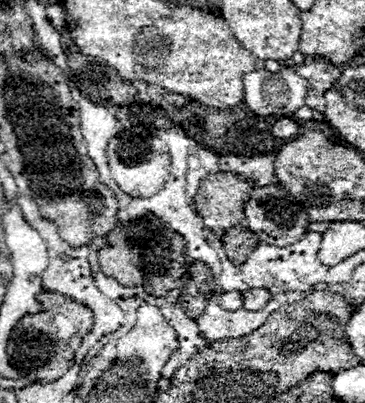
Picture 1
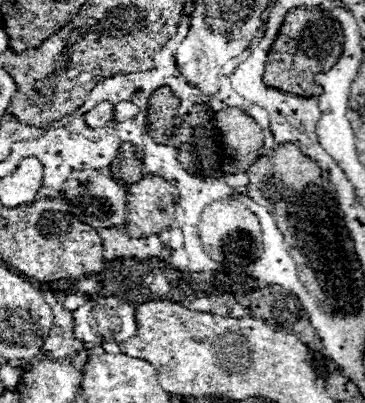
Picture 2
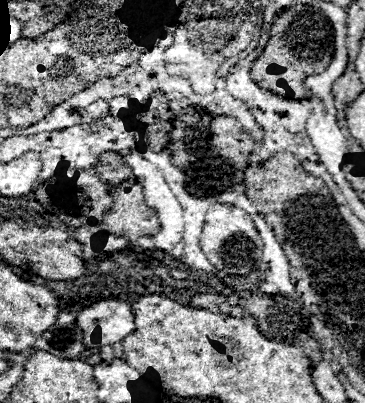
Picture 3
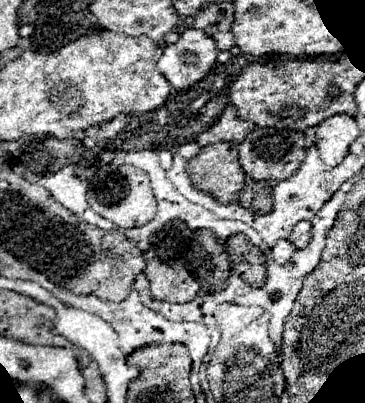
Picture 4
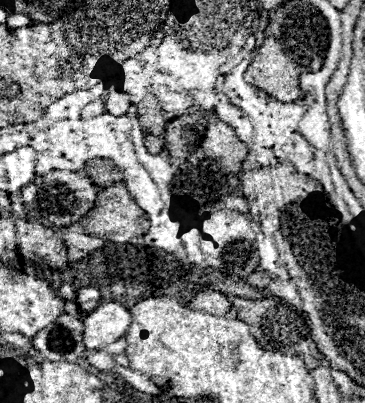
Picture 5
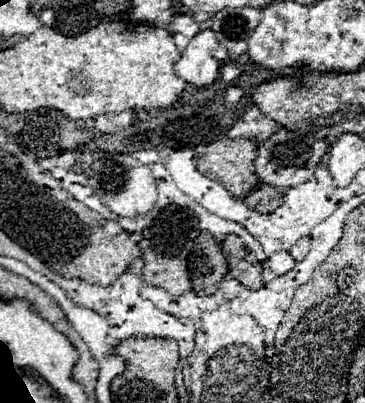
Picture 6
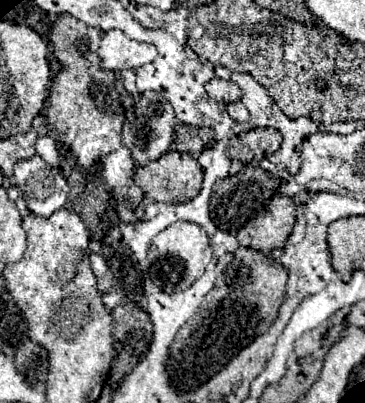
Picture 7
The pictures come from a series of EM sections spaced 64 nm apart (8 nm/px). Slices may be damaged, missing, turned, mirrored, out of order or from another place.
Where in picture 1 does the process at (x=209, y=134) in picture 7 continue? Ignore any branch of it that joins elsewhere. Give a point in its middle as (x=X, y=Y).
(x=237, y=241)

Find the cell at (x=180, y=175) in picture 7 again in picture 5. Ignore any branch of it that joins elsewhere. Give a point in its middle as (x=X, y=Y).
(x=116, y=218)

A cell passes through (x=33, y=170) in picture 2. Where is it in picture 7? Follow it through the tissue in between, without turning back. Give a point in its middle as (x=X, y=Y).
(x=117, y=52)

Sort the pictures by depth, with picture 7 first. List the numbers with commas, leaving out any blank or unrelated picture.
7, 2, 1, 4, 3, 6, 5

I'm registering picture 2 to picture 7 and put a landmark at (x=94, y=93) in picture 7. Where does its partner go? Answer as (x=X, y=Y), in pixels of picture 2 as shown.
(x=46, y=233)

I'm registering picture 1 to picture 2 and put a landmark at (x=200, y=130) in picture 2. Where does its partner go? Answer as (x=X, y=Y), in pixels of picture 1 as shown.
(x=157, y=271)

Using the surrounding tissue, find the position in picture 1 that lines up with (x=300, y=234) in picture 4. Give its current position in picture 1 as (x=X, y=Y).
(x=256, y=299)

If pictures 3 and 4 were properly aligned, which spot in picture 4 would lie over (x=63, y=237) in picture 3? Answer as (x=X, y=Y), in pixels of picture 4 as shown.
(x=267, y=110)

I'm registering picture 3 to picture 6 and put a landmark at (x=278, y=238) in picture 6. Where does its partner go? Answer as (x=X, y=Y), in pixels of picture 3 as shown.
(x=111, y=128)

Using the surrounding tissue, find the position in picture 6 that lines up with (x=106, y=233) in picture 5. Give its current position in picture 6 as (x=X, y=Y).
(x=239, y=141)

